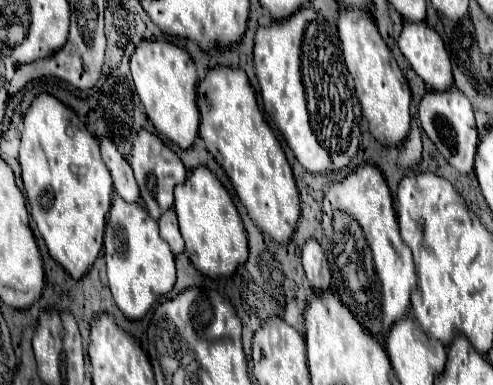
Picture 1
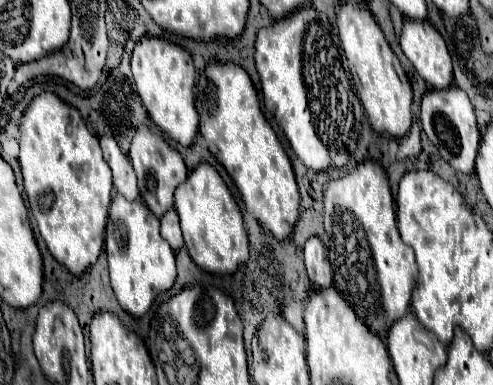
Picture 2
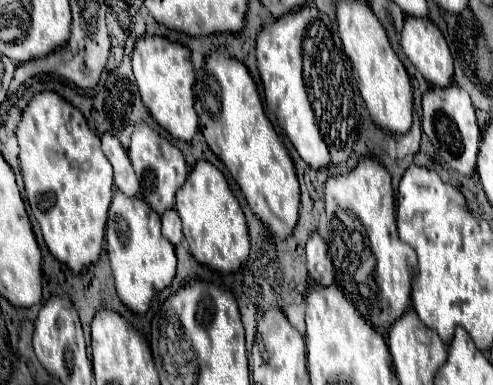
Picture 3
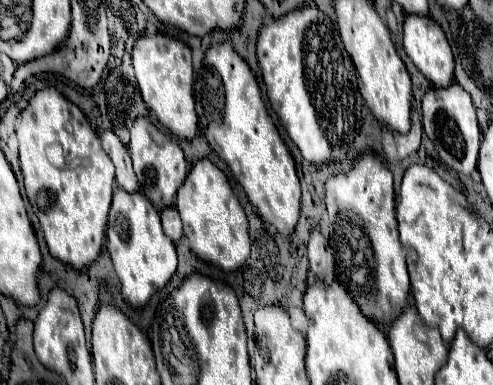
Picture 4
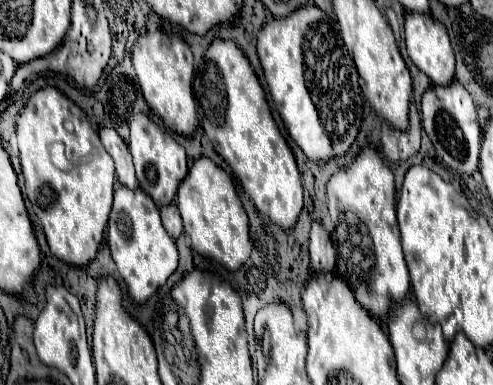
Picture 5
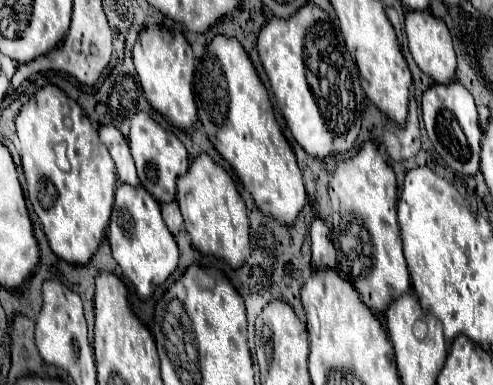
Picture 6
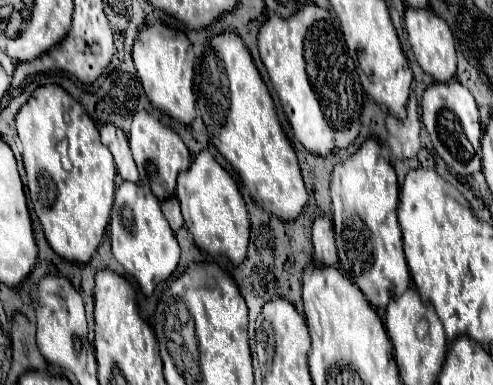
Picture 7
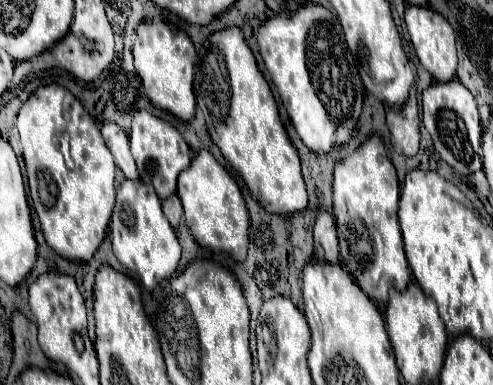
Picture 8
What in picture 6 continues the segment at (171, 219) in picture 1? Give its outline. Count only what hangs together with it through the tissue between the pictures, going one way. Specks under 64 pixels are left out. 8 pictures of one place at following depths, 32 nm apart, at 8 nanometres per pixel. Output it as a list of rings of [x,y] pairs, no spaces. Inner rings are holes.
[[[172,200],[168,204],[162,204],[162,216],[164,216],[164,222],[168,224],[170,232],[176,236],[182,228],[182,214],[180,214],[180,208],[178,208],[178,202]]]

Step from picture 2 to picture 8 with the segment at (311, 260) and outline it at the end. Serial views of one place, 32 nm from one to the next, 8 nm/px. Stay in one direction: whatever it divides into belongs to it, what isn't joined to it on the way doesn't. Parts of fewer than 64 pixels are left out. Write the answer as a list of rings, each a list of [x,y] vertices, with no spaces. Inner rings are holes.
[[[320,208],[316,224],[314,224],[314,248],[316,258],[336,264],[340,258],[338,250],[338,230],[336,230],[336,218],[330,210]]]

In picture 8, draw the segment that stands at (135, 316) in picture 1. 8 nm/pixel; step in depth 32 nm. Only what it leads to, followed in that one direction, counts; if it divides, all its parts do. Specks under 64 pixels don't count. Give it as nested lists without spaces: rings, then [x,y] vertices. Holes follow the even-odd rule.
[[[138,178],[122,180],[116,194],[110,234],[116,258],[132,272],[132,276],[136,276],[142,282],[144,288],[152,290],[158,282],[168,278],[178,268],[180,244],[176,232],[168,224],[168,218],[162,212],[162,204],[160,198],[156,196],[156,190],[144,184],[142,180]]]

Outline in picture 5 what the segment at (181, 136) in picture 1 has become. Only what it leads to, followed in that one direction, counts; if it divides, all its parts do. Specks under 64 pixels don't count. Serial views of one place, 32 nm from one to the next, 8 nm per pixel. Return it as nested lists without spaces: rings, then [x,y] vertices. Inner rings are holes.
[[[160,30],[142,34],[132,46],[132,64],[148,106],[164,120],[168,128],[190,136],[196,130],[196,98],[192,94],[195,68],[192,50],[184,38],[178,36],[178,42],[170,42],[170,36]]]

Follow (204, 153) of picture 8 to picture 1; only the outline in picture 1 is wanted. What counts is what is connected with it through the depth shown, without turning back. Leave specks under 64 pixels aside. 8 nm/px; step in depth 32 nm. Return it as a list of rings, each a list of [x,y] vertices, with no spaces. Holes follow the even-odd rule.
[[[198,166],[182,186],[174,188],[174,198],[180,232],[184,236],[186,252],[192,264],[210,278],[232,276],[238,266],[248,260],[248,240],[242,218],[224,184],[210,168]]]

